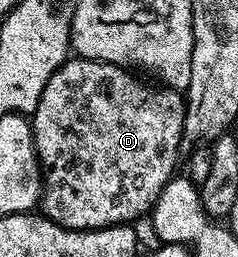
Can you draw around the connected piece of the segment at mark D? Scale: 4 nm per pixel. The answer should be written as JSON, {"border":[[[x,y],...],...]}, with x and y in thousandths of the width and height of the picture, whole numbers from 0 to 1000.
{"border":[[[307,218],[227,280],[202,331],[181,342],[155,424],[130,444],[130,486],[193,716],[181,763],[181,805],[189,802],[181,833],[239,875],[273,879],[286,895],[420,895],[433,879],[555,868],[563,860],[555,848],[576,848],[588,833],[622,837],[639,821],[681,728],[710,708],[714,693],[731,689],[739,661],[727,658],[744,646],[744,564],[761,553],[761,518],[773,525],[786,506],[782,385],[739,350],[664,342],[655,331],[622,335],[618,323],[588,319],[571,300],[588,304],[521,257],[487,257],[462,241],[412,241],[399,226]]]}

